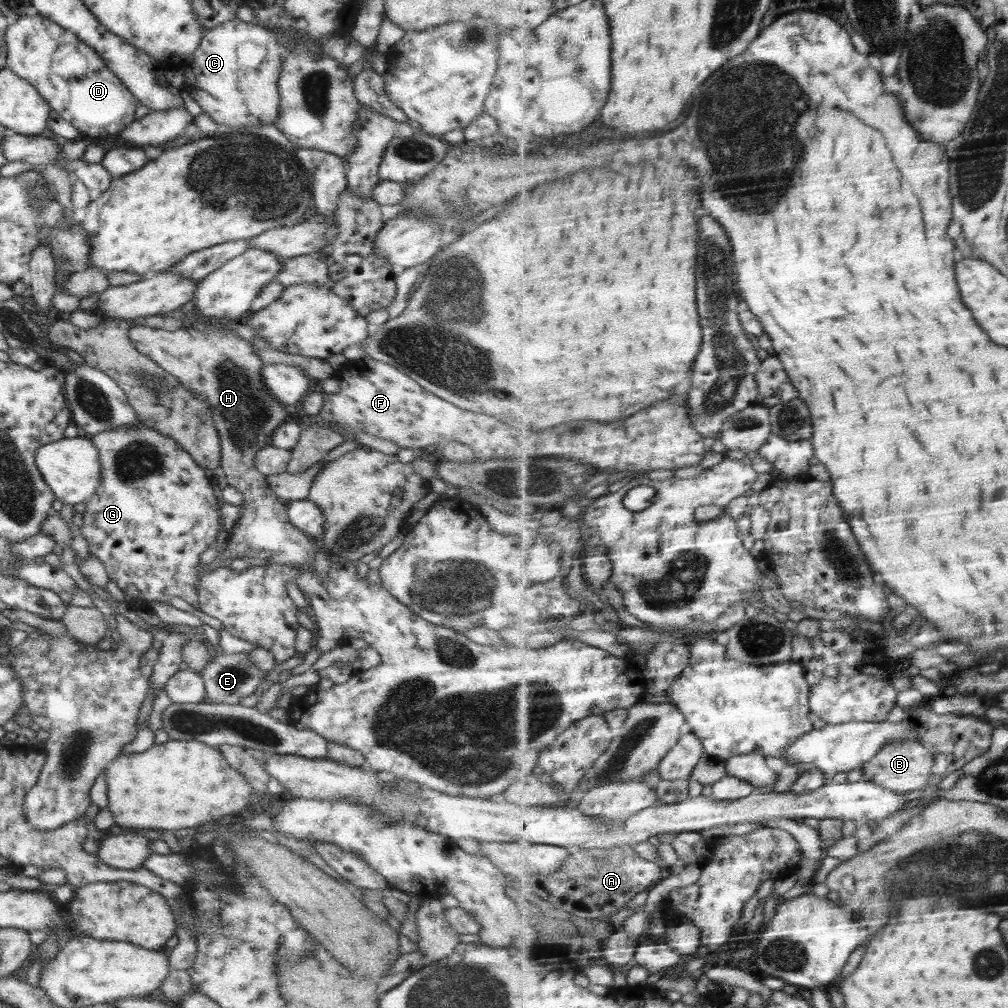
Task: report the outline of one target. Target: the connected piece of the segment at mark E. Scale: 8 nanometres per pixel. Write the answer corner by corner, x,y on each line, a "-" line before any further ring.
218,650
200,671
207,702
238,704
241,698
260,690
266,671
250,661
248,652

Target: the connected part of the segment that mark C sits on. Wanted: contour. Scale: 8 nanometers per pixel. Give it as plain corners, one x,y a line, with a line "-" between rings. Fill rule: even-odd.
234,18
204,32
200,45
185,65
185,83
188,88
192,88
190,94
203,112
210,115
218,124
248,128
274,123
280,112
278,77
285,53
285,48
278,44
276,33
262,25
-
246,42
258,44
266,50
264,60
256,68
240,66
236,60
236,48

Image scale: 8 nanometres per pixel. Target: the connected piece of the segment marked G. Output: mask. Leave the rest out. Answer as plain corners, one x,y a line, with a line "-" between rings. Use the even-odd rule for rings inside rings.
142,424
135,428
106,430
92,436
91,440
100,451
102,473
101,484
84,502
86,511
82,514
80,527
90,553
102,561
109,580
116,582
124,592
124,598
132,609
152,609
150,602
170,602
173,596
179,596
197,608
198,572
202,570
200,556
216,543
223,528
218,498
204,468
172,438

